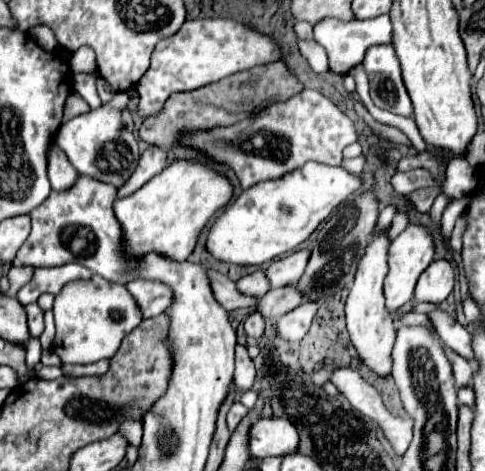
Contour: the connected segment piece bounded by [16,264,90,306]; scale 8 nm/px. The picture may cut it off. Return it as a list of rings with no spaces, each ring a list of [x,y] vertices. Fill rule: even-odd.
[[[66,264],[66,266],[56,266],[56,268],[36,268],[32,280],[24,288],[20,288],[16,298],[20,300],[20,304],[26,306],[30,302],[36,302],[40,294],[44,292],[58,294],[66,282],[80,280],[80,278],[88,280],[90,272],[78,264]]]

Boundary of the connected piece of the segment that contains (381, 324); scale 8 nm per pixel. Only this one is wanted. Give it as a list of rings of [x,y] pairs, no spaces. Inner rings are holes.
[[[382,234],[378,238],[370,238],[366,254],[358,264],[358,272],[356,272],[356,278],[354,278],[352,290],[348,294],[348,300],[346,300],[346,308],[344,308],[350,342],[356,348],[362,364],[368,366],[368,370],[376,376],[392,374],[392,356],[390,354],[392,354],[392,344],[396,338],[396,326],[394,326],[392,314],[386,312],[384,298],[382,298],[382,282],[388,274],[388,264],[386,264],[388,246],[390,246],[390,240],[386,234]]]

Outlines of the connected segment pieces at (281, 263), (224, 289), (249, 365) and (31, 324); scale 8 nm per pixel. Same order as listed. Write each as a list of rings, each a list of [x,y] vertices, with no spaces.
[[[298,250],[290,256],[284,256],[280,260],[274,260],[266,274],[272,282],[272,288],[278,288],[278,286],[286,286],[286,284],[296,284],[300,280],[300,276],[304,274],[304,268],[306,268],[306,262],[310,258],[310,250]]]
[[[208,270],[208,278],[212,284],[212,290],[216,294],[216,300],[226,308],[226,310],[236,310],[236,308],[250,308],[254,310],[258,304],[258,298],[246,296],[236,288],[236,282],[230,280],[228,276]]]
[[[238,344],[236,346],[236,372],[234,372],[234,384],[238,390],[250,390],[254,386],[254,378],[256,378],[256,368],[254,362],[248,356],[246,346]]]
[[[30,304],[26,306],[28,312],[28,328],[30,328],[30,336],[40,336],[44,330],[44,312],[38,304]]]

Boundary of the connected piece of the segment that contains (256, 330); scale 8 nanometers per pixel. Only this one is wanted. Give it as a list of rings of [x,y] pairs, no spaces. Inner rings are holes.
[[[250,314],[248,318],[246,318],[246,322],[244,322],[244,330],[246,330],[246,334],[250,336],[250,338],[258,338],[258,336],[262,336],[262,332],[264,332],[264,320],[262,320],[262,316],[260,314]]]

